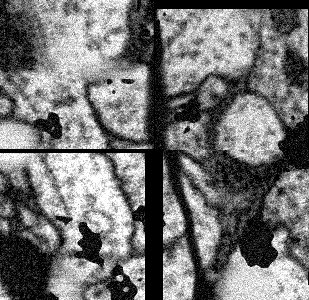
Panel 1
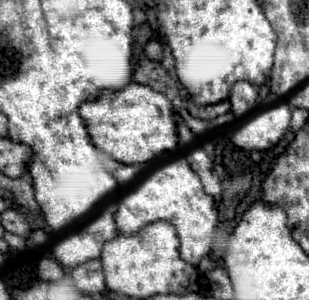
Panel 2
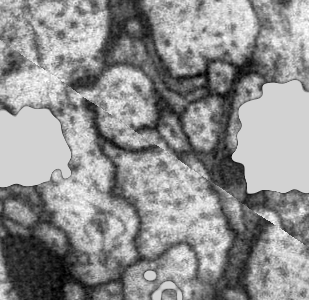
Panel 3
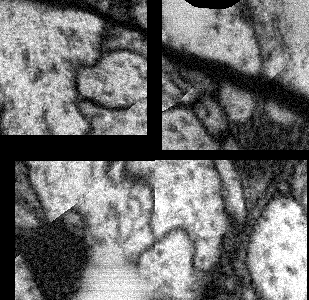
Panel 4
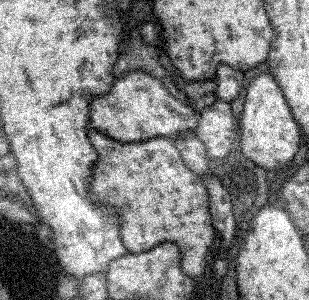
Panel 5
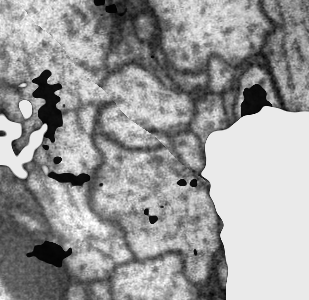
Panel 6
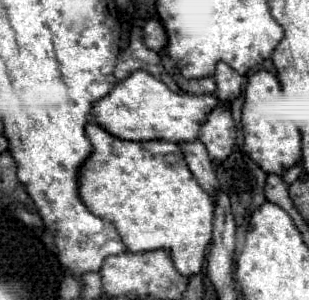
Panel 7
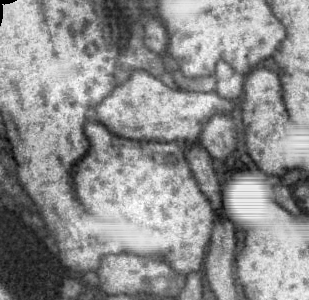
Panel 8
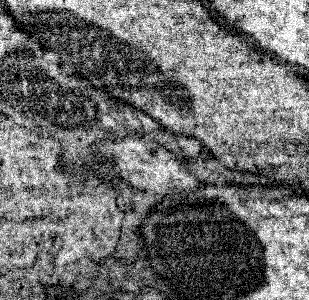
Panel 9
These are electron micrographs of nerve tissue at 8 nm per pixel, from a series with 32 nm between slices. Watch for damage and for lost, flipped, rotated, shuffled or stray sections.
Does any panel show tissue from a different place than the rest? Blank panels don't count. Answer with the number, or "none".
9

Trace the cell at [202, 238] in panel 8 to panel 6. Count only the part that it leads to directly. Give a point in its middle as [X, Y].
[152, 195]

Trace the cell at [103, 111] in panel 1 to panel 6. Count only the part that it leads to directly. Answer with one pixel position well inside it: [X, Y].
[132, 102]

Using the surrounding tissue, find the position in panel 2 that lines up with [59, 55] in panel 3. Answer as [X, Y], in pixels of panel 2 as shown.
[78, 74]

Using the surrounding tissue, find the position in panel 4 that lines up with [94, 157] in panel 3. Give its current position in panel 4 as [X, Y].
[72, 121]

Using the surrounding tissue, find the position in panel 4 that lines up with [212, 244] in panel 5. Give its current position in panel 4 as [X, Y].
[223, 233]

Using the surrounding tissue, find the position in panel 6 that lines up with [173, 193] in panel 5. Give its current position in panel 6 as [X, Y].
[180, 200]

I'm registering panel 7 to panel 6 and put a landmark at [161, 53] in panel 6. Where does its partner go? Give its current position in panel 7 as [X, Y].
[168, 60]

